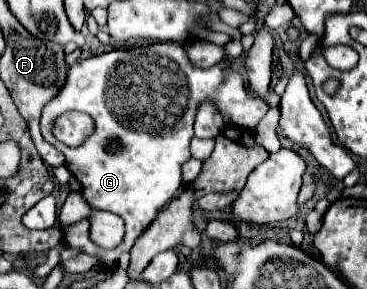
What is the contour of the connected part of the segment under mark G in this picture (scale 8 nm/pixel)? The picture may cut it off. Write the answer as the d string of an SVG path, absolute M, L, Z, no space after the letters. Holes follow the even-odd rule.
M156 42L156 44L136 46L128 50L112 50L100 56L80 60L74 66L70 66L70 76L66 78L66 86L62 88L62 92L58 92L58 96L52 102L46 104L42 112L42 136L66 156L66 166L82 184L82 196L88 202L88 206L96 210L114 212L126 224L124 240L112 250L100 248L90 240L90 220L82 220L70 226L70 232L66 234L68 244L72 248L80 248L90 256L98 256L98 266L92 272L114 268L120 254L132 250L136 238L146 230L148 224L156 218L156 214L164 208L164 204L170 202L178 192L178 188L182 186L182 178L180 178L182 164L192 158L190 140L184 140L184 122L194 122L198 106L206 100L210 100L216 106L226 126L232 124L236 128L246 128L246 130L254 130L260 118L270 108L262 98L254 96L248 90L244 78L236 70L226 66L226 60L218 62L208 70L200 70L190 64L182 44L178 42ZM70 110L86 112L96 122L96 132L80 148L70 148L52 134L55 119Z

